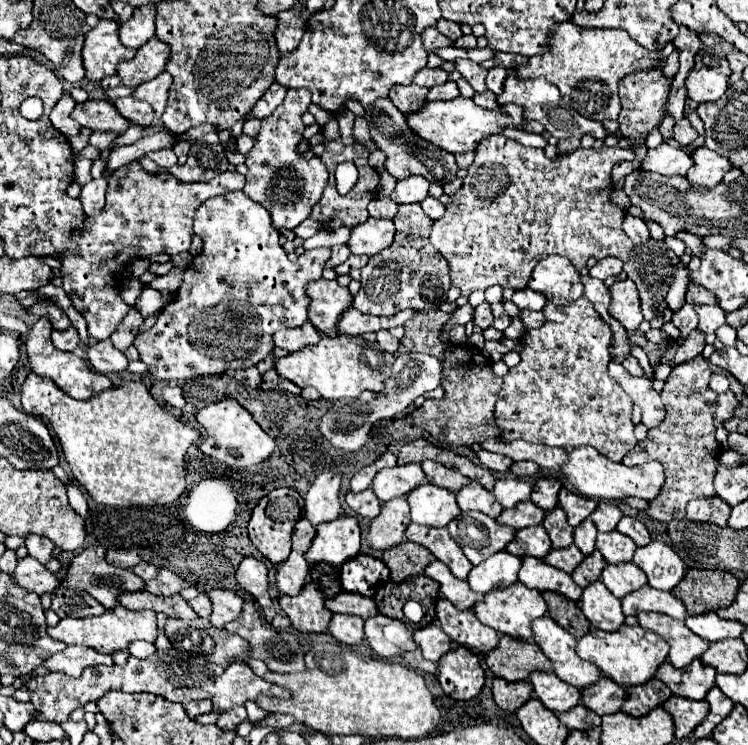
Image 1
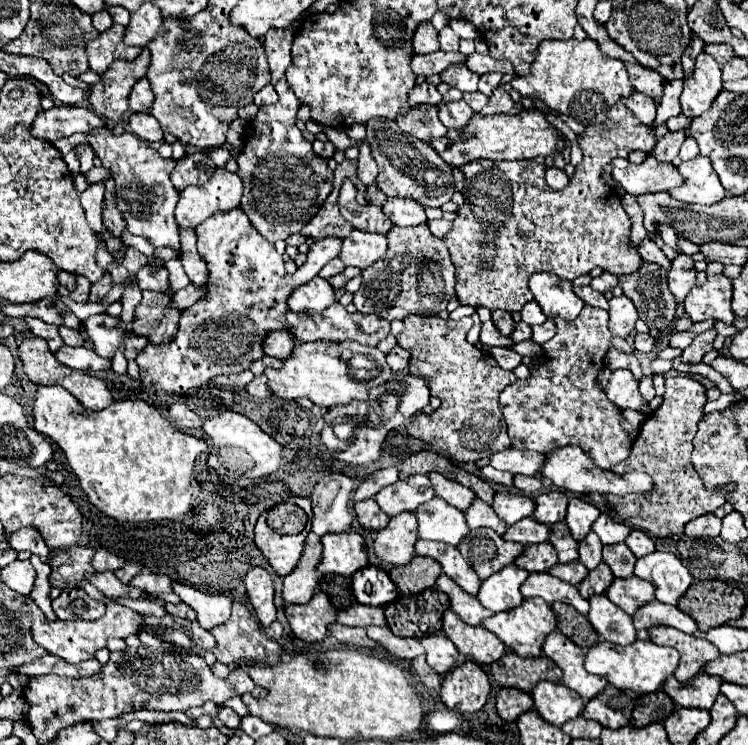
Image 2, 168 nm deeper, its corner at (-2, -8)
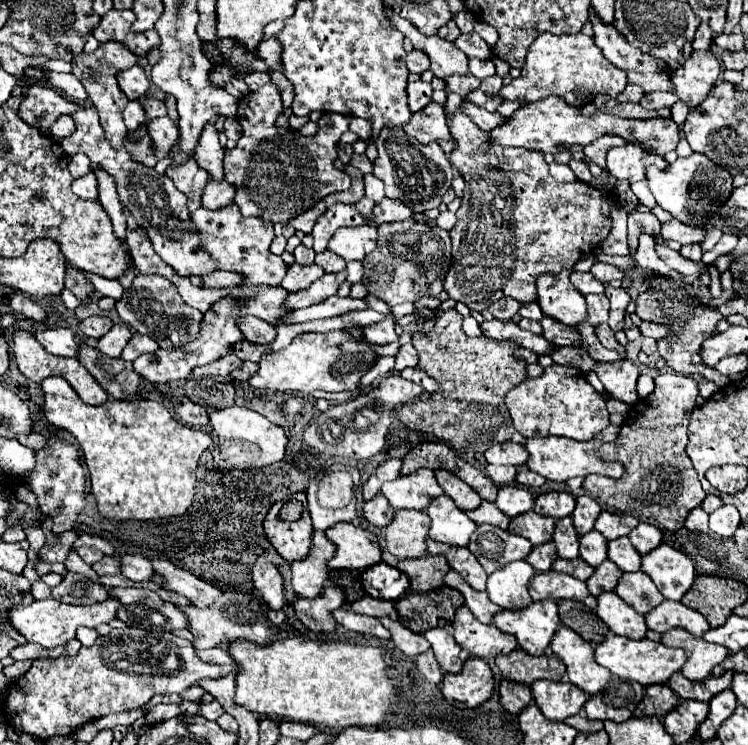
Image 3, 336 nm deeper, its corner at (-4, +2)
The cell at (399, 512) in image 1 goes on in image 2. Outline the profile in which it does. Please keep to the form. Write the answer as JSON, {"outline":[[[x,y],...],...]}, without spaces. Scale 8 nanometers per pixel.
{"outline":[[[402,512],[400,516],[390,518],[390,524],[376,534],[374,550],[376,556],[392,566],[408,564],[414,558],[416,534],[416,514]]]}

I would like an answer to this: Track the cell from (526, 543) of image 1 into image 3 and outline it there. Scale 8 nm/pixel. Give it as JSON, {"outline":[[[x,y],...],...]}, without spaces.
{"outline":[[[550,540],[550,542],[544,542],[544,544],[534,546],[532,552],[526,556],[526,562],[528,562],[530,566],[534,566],[536,570],[546,572],[546,570],[550,570],[550,566],[552,566],[552,562],[554,562],[556,558],[558,558],[556,546],[554,546],[554,542]]]}

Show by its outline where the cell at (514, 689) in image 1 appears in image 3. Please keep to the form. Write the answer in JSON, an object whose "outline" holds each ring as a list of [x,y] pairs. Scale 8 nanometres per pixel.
{"outline":[[[502,680],[500,684],[500,704],[510,714],[520,714],[532,700],[532,690],[526,684],[514,680]]]}

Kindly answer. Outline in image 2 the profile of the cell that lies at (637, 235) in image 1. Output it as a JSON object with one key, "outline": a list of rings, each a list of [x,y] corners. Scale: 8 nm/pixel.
{"outline":[[[646,238],[640,244],[638,252],[640,252],[640,256],[642,256],[644,262],[652,262],[652,264],[658,264],[660,268],[664,268],[664,270],[670,270],[670,260],[664,256],[664,252],[650,238]]]}

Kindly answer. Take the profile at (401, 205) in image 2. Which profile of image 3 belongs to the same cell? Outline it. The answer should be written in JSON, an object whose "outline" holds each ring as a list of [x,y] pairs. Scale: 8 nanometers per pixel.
{"outline":[[[384,198],[380,204],[376,204],[374,216],[376,216],[376,224],[400,222],[400,220],[412,218],[414,216],[414,210],[410,210],[406,204],[398,202],[396,198]]]}

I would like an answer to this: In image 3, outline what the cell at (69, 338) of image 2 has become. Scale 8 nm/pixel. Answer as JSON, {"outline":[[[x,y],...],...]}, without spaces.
{"outline":[[[90,316],[90,318],[82,320],[82,322],[78,322],[78,330],[80,330],[82,338],[96,338],[98,340],[110,328],[112,328],[110,318],[104,318],[104,316]]]}

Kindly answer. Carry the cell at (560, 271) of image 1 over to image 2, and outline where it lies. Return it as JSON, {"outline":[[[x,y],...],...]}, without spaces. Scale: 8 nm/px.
{"outline":[[[548,272],[530,278],[530,292],[548,318],[560,316],[564,320],[574,320],[584,308],[584,302],[572,290],[572,282],[560,280]]]}

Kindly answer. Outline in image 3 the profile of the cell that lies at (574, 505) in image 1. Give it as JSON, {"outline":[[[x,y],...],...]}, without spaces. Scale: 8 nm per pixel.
{"outline":[[[578,496],[576,498],[576,508],[572,512],[572,522],[574,522],[574,528],[580,536],[584,536],[586,532],[590,532],[594,528],[594,522],[600,514],[600,504],[596,500],[592,500],[590,496]]]}

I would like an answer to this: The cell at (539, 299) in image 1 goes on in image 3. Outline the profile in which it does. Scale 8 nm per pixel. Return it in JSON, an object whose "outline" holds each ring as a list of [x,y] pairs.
{"outline":[[[526,302],[526,304],[522,304],[522,308],[518,310],[518,314],[522,318],[530,318],[530,320],[540,320],[544,316],[542,310],[540,310],[540,306],[538,306],[538,302]]]}

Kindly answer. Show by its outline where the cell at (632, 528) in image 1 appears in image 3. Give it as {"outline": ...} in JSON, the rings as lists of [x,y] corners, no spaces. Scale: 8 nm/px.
{"outline":[[[640,522],[630,534],[628,534],[630,542],[634,544],[634,548],[640,552],[640,554],[646,554],[650,550],[654,550],[660,542],[662,542],[662,532],[652,526],[652,524],[646,524],[646,522]]]}

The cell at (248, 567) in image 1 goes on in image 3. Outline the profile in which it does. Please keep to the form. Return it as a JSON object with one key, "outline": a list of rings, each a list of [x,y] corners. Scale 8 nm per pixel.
{"outline":[[[260,556],[252,568],[252,580],[254,580],[254,588],[262,594],[264,602],[272,610],[282,610],[284,588],[282,588],[282,576],[278,568]]]}

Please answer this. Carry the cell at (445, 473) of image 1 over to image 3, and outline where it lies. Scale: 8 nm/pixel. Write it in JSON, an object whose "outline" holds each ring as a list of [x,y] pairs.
{"outline":[[[436,470],[436,480],[442,486],[442,490],[456,502],[456,506],[464,512],[474,510],[480,506],[482,498],[480,494],[476,494],[466,482],[458,480],[456,474],[450,474],[448,470]]]}

